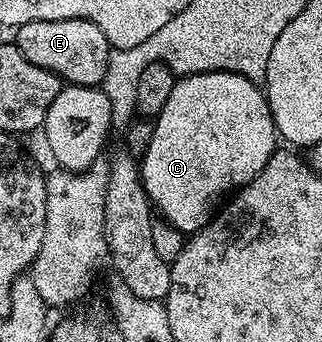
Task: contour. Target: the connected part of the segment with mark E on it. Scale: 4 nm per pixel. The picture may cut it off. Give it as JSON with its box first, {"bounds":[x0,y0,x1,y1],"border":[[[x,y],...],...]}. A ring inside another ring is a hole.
{"bounds":[16,19,111,87],"border":[[[65,19],[64,21],[32,21],[17,28],[16,46],[32,65],[48,69],[59,79],[75,87],[98,87],[108,69],[111,45],[108,37],[92,21]]]}

